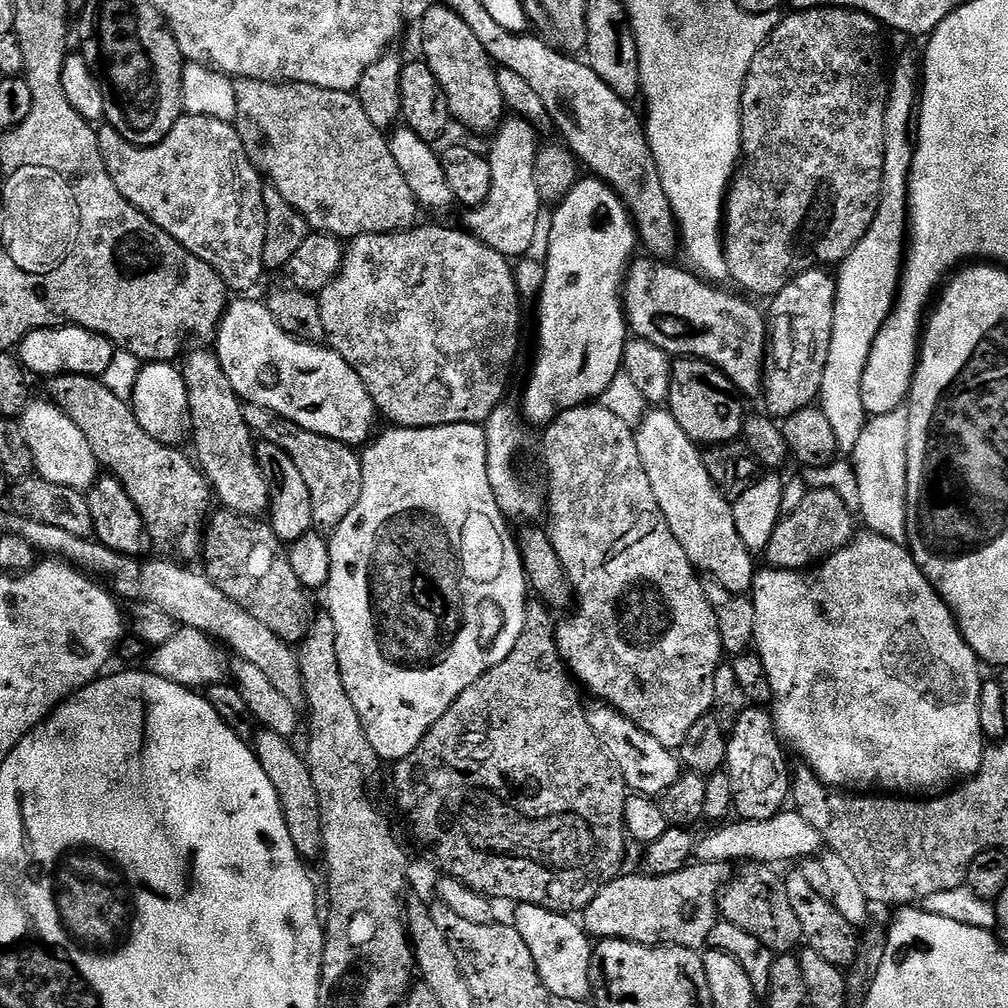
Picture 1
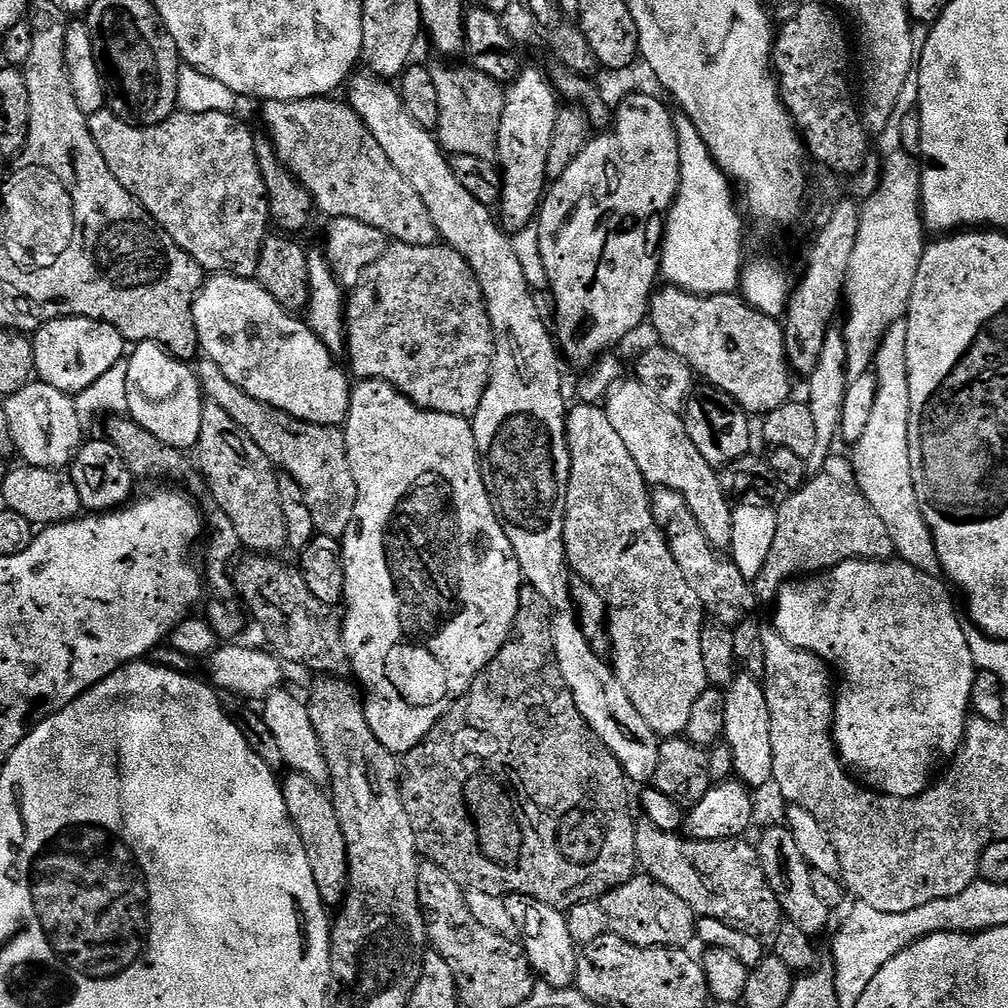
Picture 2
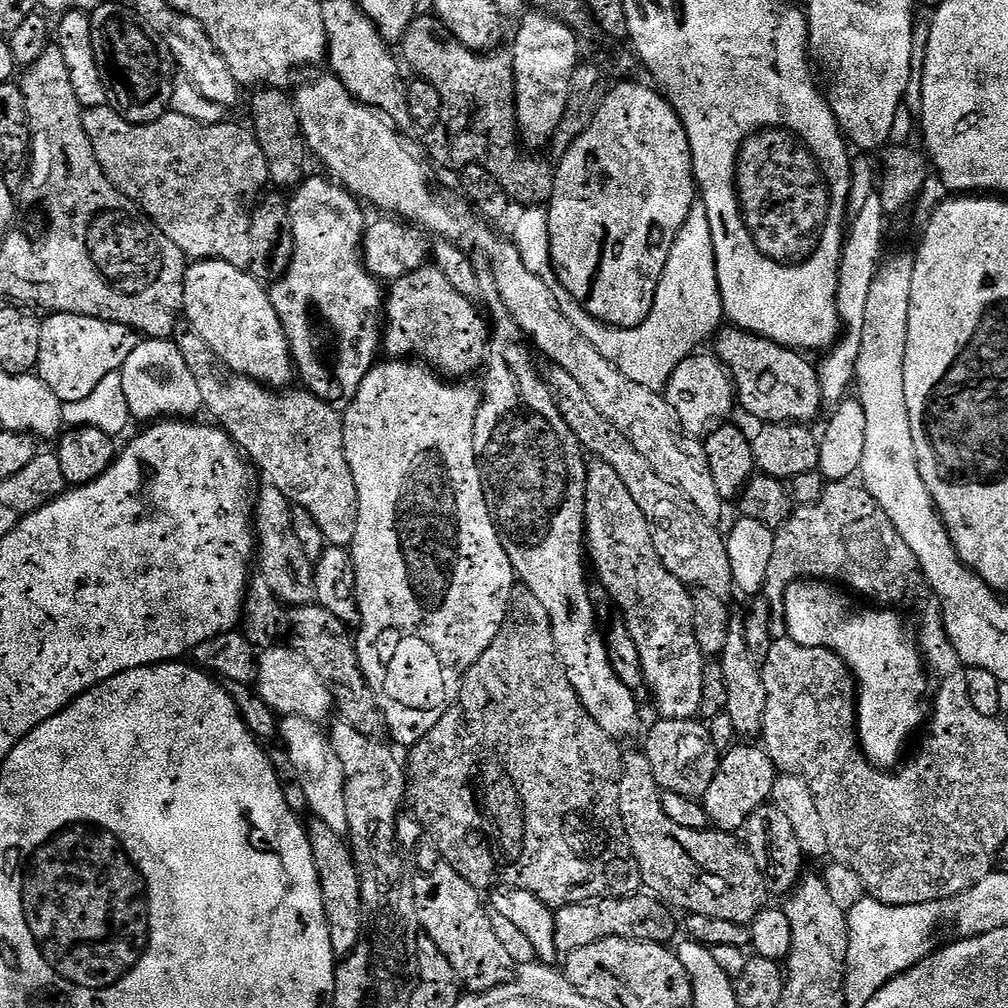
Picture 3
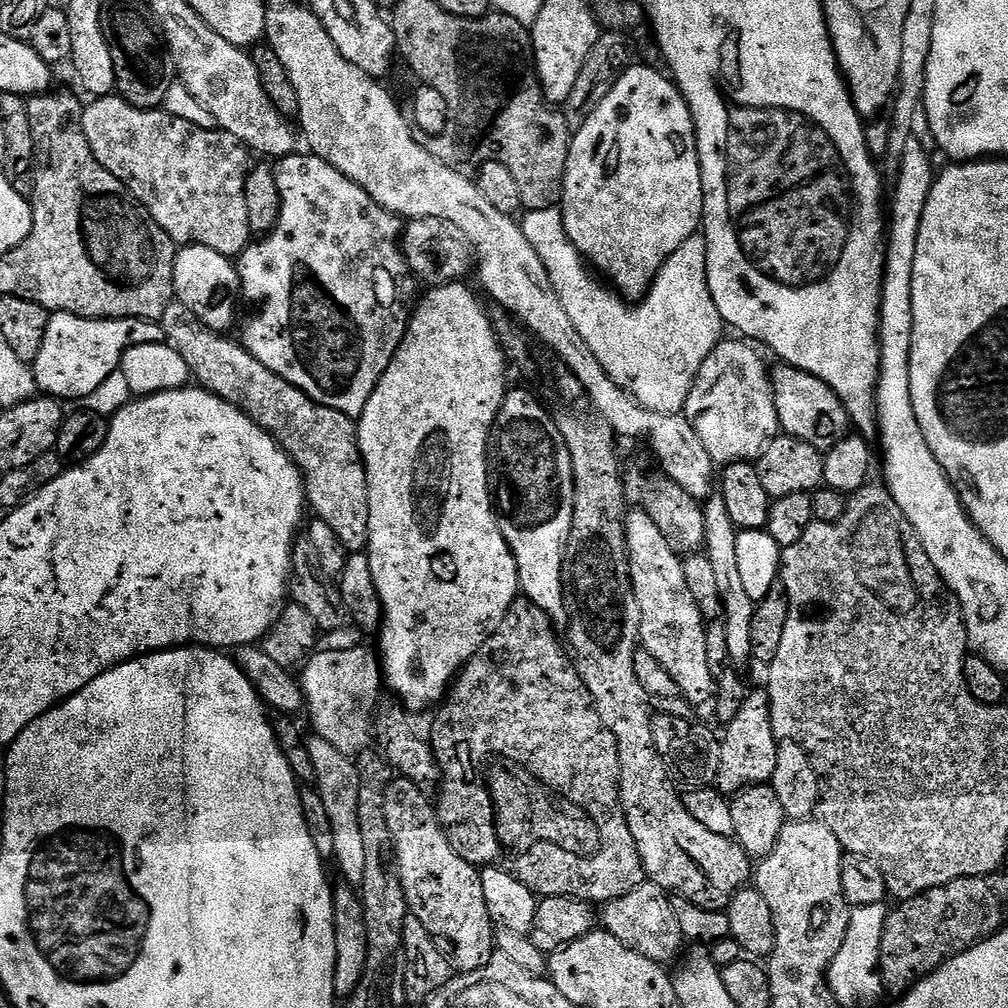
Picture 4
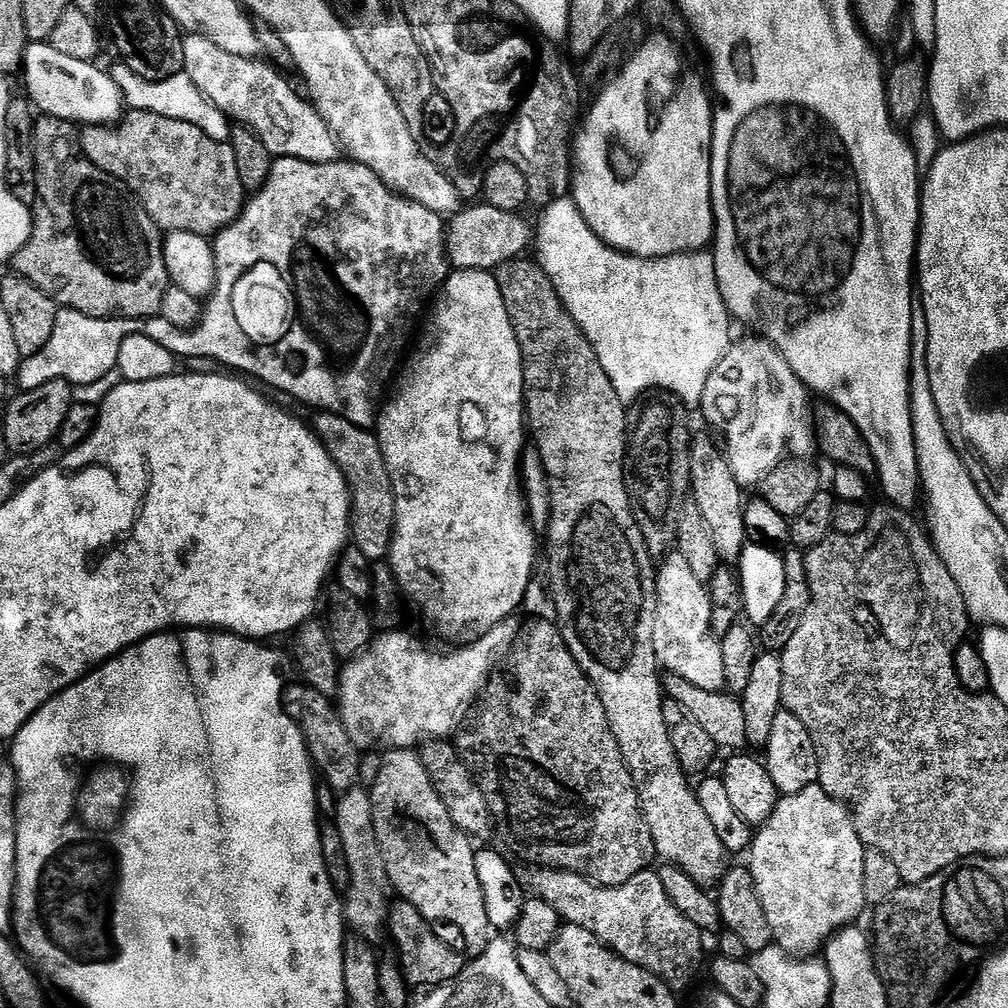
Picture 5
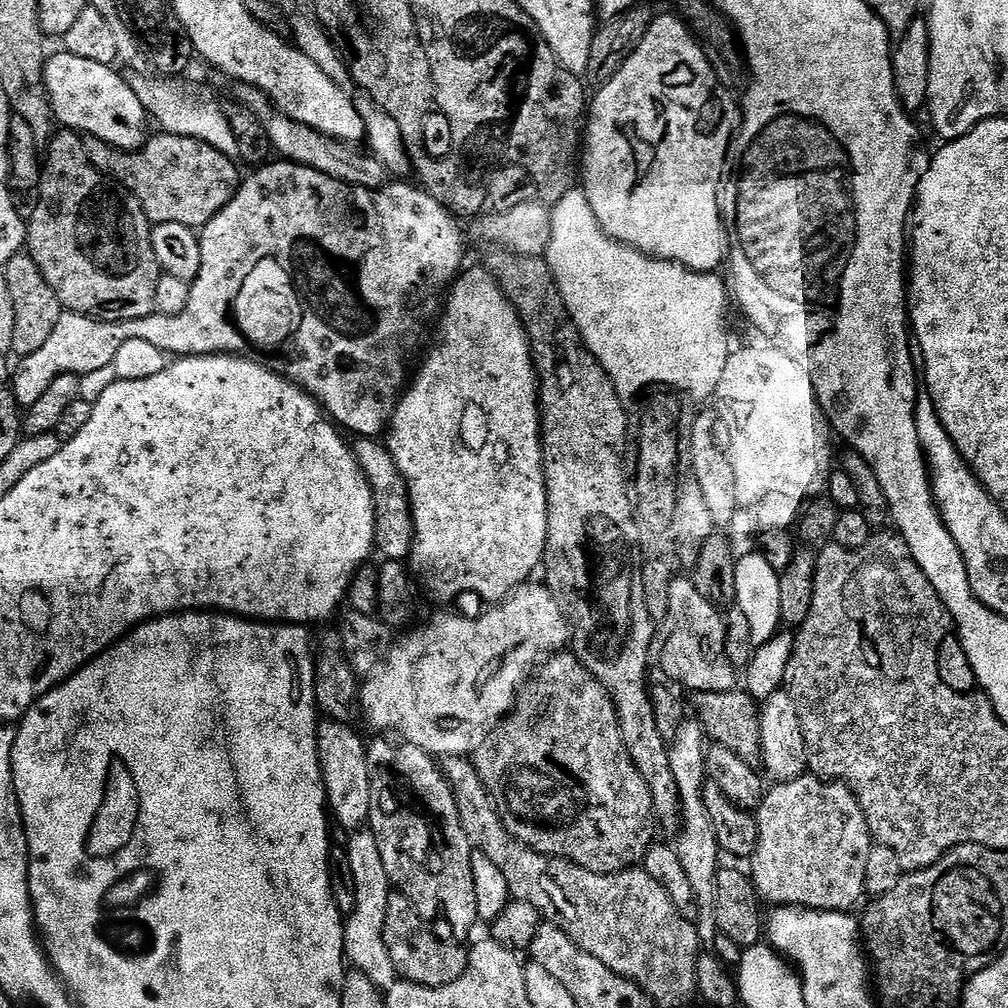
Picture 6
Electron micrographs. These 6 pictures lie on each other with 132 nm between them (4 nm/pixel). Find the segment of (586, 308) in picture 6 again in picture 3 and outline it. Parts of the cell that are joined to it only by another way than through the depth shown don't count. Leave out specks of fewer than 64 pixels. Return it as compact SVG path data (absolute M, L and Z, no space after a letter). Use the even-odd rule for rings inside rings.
M703 202L693 204L682 230L678 230L678 238L674 238L674 246L670 250L670 258L666 262L666 270L658 282L658 290L654 298L654 306L646 318L637 328L614 328L610 324L603 324L600 320L594 319L575 298L560 287L560 279L556 276L556 271L552 265L552 255L550 254L550 238L548 237L548 213L543 207L528 206L516 220L516 225L512 228L510 239L512 244L522 256L522 263L530 274L536 274L538 278L555 290L556 301L560 307L560 312L570 318L574 330L606 358L606 362L613 364L619 372L626 374L630 382L638 382L638 386L646 386L662 390L668 385L670 374L678 370L678 362L682 362L686 357L693 355L696 348L704 339L715 337L722 321L725 319L722 298L720 297L720 287L716 277L716 255L714 254L714 238L710 234L710 218L706 218L706 206Z

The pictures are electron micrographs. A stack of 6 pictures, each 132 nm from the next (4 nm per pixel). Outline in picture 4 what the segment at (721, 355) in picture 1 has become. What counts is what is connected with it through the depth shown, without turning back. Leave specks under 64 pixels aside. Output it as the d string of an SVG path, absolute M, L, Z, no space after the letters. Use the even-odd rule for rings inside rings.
M781 363L779 367L771 369L770 379L772 390L776 393L781 429L789 436L810 442L810 446L815 448L833 448L839 440L844 439L850 428L843 402L836 397L834 390L830 390L830 386L826 386L826 382L814 378L814 374L803 372L790 364Z

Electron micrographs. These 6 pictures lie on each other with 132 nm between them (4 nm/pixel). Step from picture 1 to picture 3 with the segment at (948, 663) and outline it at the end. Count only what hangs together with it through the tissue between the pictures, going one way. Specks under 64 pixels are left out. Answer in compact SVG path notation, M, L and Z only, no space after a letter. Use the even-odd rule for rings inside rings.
M802 579L795 581L784 588L784 602L782 605L782 615L784 618L784 625L788 628L788 636L794 642L798 642L802 646L810 646L811 648L828 648L834 654L838 654L844 659L852 675L855 676L858 685L858 699L856 702L856 723L858 725L858 739L860 741L861 749L865 756L868 757L868 761L871 764L875 764L877 768L881 770L892 770L901 763L900 755L904 752L904 743L912 736L912 731L916 727L925 723L926 717L929 715L930 708L926 703L924 705L924 695L929 695L930 692L930 676L926 671L926 661L923 656L920 655L920 650L917 641L910 633L904 629L904 620L899 616L899 611L896 610L884 610L888 612L848 612L848 600L839 592L839 587L833 586L828 582L821 582L819 580Z

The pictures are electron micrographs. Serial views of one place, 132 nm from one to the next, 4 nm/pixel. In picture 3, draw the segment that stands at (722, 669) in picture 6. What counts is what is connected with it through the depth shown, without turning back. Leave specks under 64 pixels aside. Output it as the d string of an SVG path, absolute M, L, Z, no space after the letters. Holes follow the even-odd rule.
M598 459L588 464L586 474L584 539L591 571L596 571L601 586L620 607L619 615L638 646L644 682L656 699L659 719L693 719L702 706L706 657L694 638L692 592L662 566L642 510L630 498L614 466Z

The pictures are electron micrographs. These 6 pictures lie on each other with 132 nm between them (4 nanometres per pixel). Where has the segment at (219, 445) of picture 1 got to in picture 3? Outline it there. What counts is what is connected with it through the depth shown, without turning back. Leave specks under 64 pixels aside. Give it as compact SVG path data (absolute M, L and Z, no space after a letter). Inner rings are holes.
M264 486L254 500L254 556L260 560L258 574L266 578L270 590L285 606L311 604L315 601L313 561L306 558L298 538L294 535L292 505L276 488Z

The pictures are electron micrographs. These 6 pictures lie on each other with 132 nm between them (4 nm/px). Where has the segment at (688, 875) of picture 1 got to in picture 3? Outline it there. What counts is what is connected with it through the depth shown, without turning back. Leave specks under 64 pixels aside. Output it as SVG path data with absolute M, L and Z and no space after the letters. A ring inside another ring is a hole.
M651 894L622 896L619 900L588 900L585 904L567 904L555 909L554 944L560 954L582 950L594 942L621 936L627 940L643 940L667 945L676 932L673 909Z

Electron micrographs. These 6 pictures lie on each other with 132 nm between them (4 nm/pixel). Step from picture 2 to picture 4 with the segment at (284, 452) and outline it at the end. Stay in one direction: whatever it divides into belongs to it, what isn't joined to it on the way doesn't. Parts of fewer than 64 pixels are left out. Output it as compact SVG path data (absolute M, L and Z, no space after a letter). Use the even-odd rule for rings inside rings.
M173 302L166 306L166 310L158 321L164 332L164 343L178 350L182 362L186 362L191 379L206 392L212 392L218 398L235 404L251 418L258 426L262 426L280 443L280 449L285 452L300 475L304 478L304 494L309 509L316 511L315 515L326 526L331 526L334 534L348 548L349 552L362 552L368 547L368 531L370 518L368 517L368 479L364 469L364 460L360 456L360 446L356 442L356 424L353 417L342 414L338 410L330 410L318 402L314 402L302 390L290 386L272 370L266 370L258 358L245 350L243 344L235 339L227 340L227 335L205 328L199 322L189 319L190 313L185 304Z

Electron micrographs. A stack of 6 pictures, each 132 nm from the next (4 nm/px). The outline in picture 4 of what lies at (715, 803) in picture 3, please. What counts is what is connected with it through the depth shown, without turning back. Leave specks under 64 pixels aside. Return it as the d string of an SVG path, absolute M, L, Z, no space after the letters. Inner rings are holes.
M749 691L742 702L742 710L734 714L734 722L730 722L719 737L721 761L718 762L715 787L731 798L738 792L744 792L755 784L767 784L774 774L774 766L778 762L780 744L777 741L770 722L770 706L767 691Z

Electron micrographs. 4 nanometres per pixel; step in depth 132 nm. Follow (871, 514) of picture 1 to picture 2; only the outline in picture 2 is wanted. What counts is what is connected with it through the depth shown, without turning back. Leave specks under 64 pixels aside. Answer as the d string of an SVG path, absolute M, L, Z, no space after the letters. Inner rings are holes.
M907 319L899 320L882 338L876 351L874 375L876 398L874 410L870 410L870 422L862 438L854 441L852 468L856 471L855 487L866 498L866 502L878 514L892 539L895 555L905 564L914 566L919 572L936 574L940 563L932 535L918 510L914 494L914 478L910 478L910 446L908 445L908 411L910 410L910 382L906 366Z

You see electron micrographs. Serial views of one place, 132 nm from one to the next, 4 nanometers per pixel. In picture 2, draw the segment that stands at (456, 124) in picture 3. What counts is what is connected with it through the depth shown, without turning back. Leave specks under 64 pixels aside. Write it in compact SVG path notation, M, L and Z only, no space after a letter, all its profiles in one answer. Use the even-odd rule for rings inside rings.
M440 62L444 64L431 65L432 77L434 78L434 86L438 93L438 126L434 129L434 135L440 142L440 147L444 149L445 153L451 154L452 156L461 156L462 154L470 154L470 158L482 158L483 160L492 160L497 155L498 149L502 144L502 137L500 134L500 127L502 126L502 110L504 109L504 94L505 89L497 82L494 78L490 78L486 74L482 74L474 67L463 66L464 68L451 68L451 63Z

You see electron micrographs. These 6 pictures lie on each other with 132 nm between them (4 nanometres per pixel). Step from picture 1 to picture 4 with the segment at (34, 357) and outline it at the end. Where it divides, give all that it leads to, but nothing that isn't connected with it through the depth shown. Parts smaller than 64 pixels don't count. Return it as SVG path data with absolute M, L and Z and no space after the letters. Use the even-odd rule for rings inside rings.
M57 312L49 315L42 350L38 350L38 358L31 363L36 387L43 395L61 402L83 401L119 369L126 350L162 343L164 332L159 323L150 320L87 320L69 312Z

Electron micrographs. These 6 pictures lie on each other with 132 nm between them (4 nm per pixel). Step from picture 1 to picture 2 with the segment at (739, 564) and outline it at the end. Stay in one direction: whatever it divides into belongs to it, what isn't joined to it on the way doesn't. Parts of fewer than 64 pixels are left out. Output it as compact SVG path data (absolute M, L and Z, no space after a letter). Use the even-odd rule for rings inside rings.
M623 384L607 397L606 411L614 430L622 434L626 450L630 450L634 462L638 462L638 470L642 470L649 485L669 488L682 496L713 548L731 549L734 508L728 497L722 494L717 469L698 454L698 446L690 442L684 421L677 413L666 410L641 384Z

